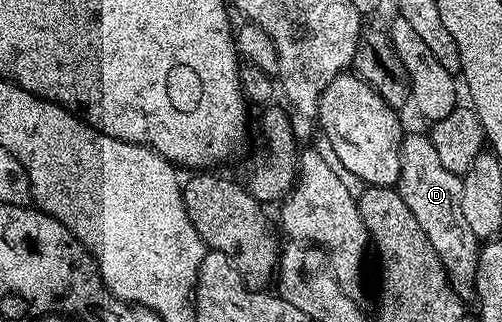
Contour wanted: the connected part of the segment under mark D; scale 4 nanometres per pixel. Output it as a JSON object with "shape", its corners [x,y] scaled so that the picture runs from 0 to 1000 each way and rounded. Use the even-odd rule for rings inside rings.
{"shape":[[[809,410],[801,422],[795,556],[787,584],[797,599],[803,630],[811,630],[819,668],[827,668],[827,693],[843,705],[843,730],[859,742],[859,767],[867,767],[867,792],[875,792],[902,901],[918,919],[920,938],[940,938],[950,919],[954,739],[946,717],[938,717],[938,705],[930,705],[930,677],[922,668],[918,550],[890,531],[890,519],[875,506],[875,481],[845,410]]]}

